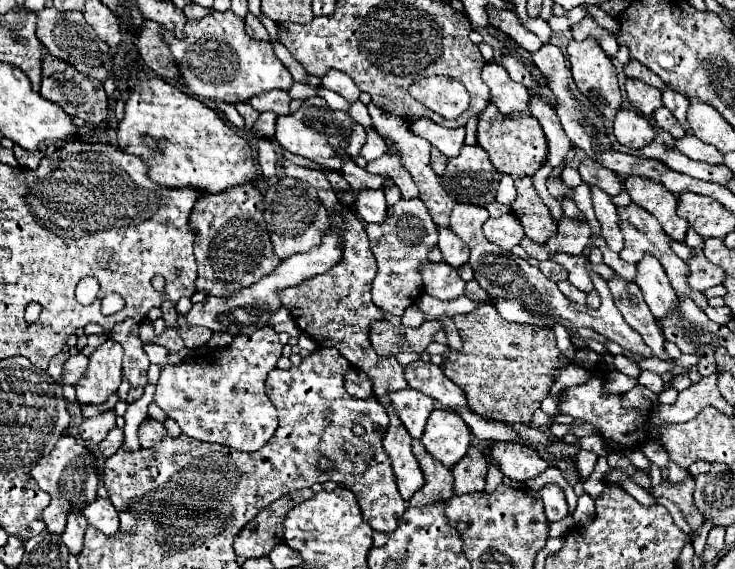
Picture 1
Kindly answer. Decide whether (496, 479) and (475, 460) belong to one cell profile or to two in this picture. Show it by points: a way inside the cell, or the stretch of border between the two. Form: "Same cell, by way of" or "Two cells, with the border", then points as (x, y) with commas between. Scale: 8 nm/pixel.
Two cells, with the border (485, 491), (485, 485), (487, 484), (487, 475), (489, 468), (488, 460)

